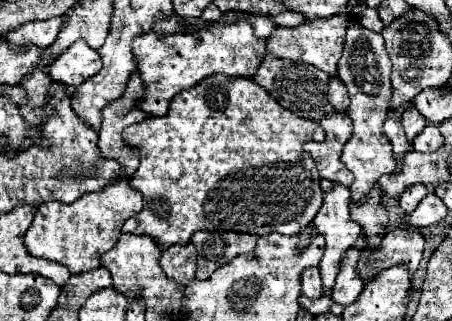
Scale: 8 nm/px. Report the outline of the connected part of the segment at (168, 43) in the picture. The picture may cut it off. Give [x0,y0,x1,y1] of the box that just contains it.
[133,18,265,116]

